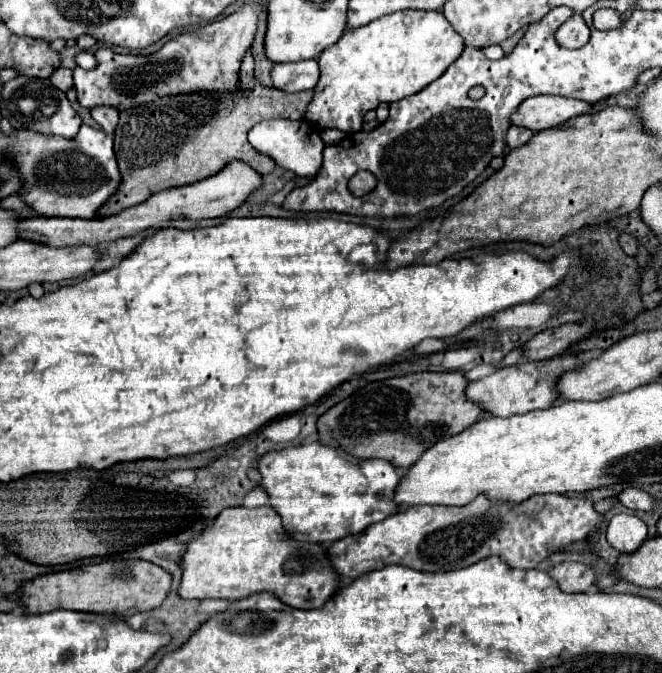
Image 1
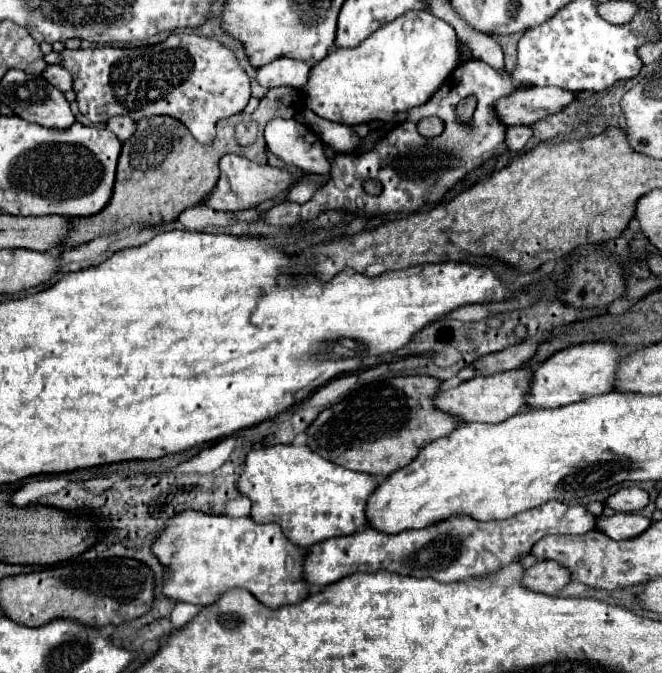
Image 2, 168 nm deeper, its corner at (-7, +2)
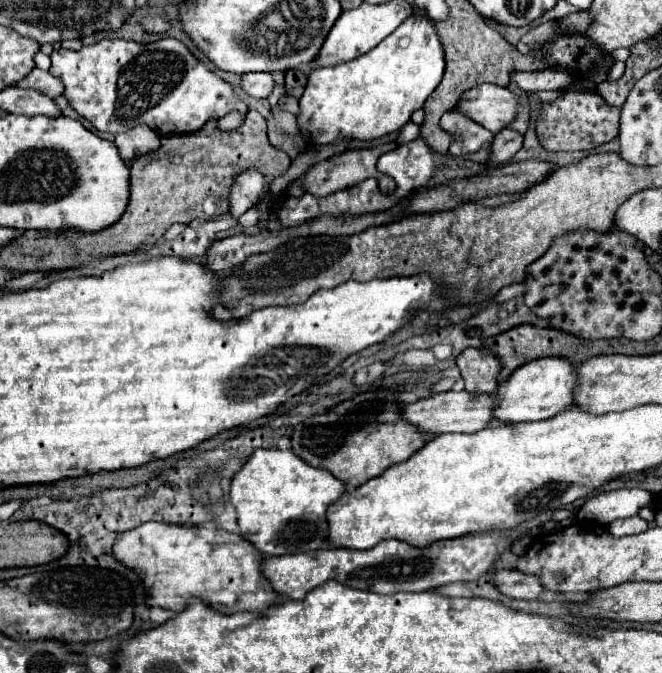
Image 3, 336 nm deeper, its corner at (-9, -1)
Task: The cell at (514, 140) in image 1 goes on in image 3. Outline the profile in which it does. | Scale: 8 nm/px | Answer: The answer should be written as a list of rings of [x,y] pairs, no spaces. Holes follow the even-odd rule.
[[[512,128],[500,130],[490,144],[488,166],[504,166],[506,162],[510,162],[514,158],[514,154],[522,148],[522,140],[524,140],[524,136]]]

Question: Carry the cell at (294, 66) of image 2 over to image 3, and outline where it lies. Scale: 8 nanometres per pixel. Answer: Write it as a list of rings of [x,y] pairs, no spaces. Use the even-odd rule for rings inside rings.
[[[252,72],[252,74],[240,76],[240,86],[252,98],[268,98],[268,94],[274,88],[274,80],[272,80],[272,74],[268,72]]]

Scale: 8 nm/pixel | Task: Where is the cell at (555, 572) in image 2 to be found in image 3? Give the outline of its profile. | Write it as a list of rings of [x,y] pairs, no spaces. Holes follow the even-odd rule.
[[[496,570],[492,576],[492,584],[508,598],[516,600],[536,600],[544,590],[536,576],[528,576],[516,570]]]

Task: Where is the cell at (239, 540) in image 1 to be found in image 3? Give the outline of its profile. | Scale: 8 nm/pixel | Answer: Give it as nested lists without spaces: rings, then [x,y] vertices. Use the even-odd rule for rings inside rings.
[[[146,522],[118,534],[112,556],[140,576],[150,594],[146,606],[180,612],[186,606],[180,598],[194,596],[214,606],[220,614],[234,614],[240,610],[264,612],[278,598],[270,582],[260,574],[262,554],[240,534],[222,528],[186,528],[178,524]]]

